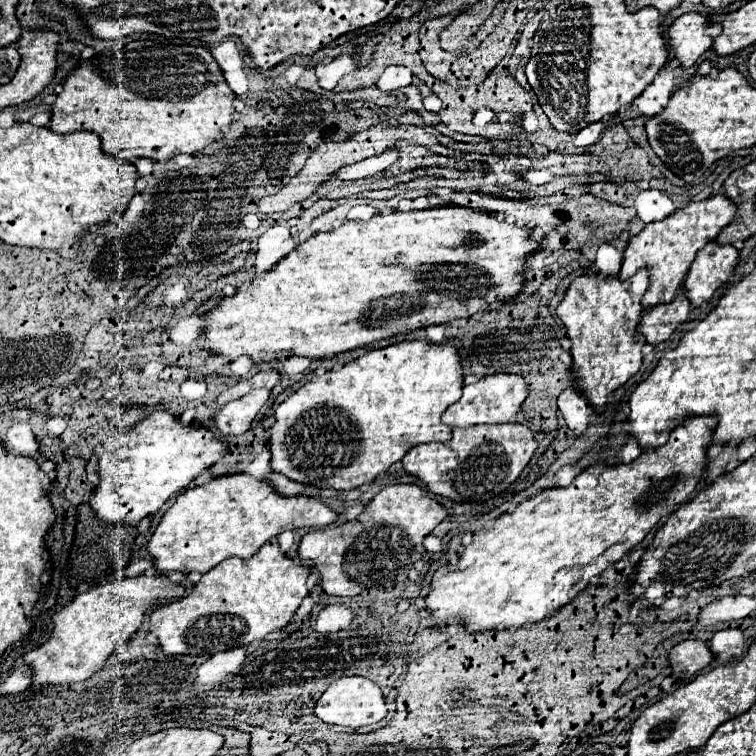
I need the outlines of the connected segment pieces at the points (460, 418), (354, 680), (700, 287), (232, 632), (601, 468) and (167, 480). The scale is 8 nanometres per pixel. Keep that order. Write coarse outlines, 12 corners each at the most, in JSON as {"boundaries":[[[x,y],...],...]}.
{"boundaries":[[[521,375],[463,387],[441,421],[449,427],[511,423],[527,397]],[[341,677],[315,705],[325,723],[359,729],[387,705],[367,677]],[[707,243],[695,257],[683,293],[709,301],[735,273],[739,251]],[[267,541],[155,609],[165,655],[215,655],[283,629],[309,567]],[[711,421],[473,535],[439,629],[553,615],[687,501]],[[163,411],[105,441],[89,505],[137,525],[227,453]]]}

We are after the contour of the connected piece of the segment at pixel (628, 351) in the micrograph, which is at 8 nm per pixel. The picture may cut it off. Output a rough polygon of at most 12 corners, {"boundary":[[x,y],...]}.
{"boundary":[[649,271],[585,273],[557,305],[597,411],[643,361]]}

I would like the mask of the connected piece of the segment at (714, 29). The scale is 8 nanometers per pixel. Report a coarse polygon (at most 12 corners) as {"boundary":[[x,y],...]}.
{"boundary":[[685,13],[669,27],[675,57],[687,69],[711,49],[719,25]]}

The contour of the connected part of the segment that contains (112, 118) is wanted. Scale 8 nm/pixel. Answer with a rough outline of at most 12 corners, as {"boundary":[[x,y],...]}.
{"boundary":[[147,41],[65,79],[55,133],[117,159],[211,145],[235,93],[209,49]]}

